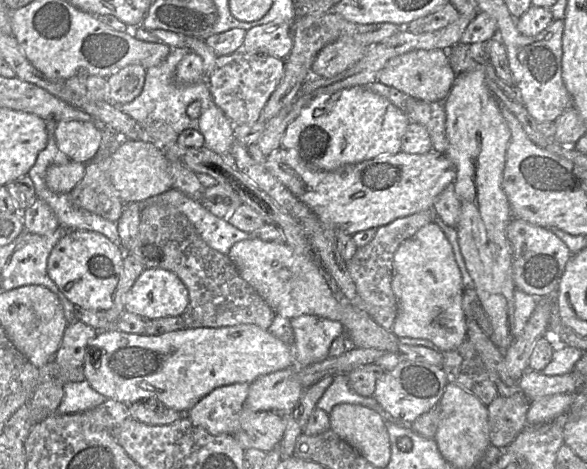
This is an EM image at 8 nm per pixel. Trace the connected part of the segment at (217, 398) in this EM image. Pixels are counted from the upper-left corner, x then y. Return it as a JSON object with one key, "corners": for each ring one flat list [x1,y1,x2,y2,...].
{"corners":[[234,383,215,388,186,412,191,422,212,435,234,435,249,383]]}

